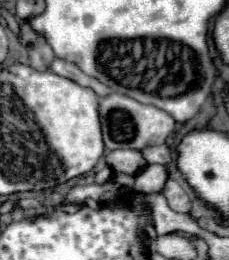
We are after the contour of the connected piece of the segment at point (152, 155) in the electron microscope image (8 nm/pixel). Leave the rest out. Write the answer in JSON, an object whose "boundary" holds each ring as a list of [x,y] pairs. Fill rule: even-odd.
{"boundary":[[[156,145],[156,147],[146,147],[142,149],[142,155],[148,163],[160,163],[160,165],[166,165],[172,157],[170,149],[166,145]]]}

